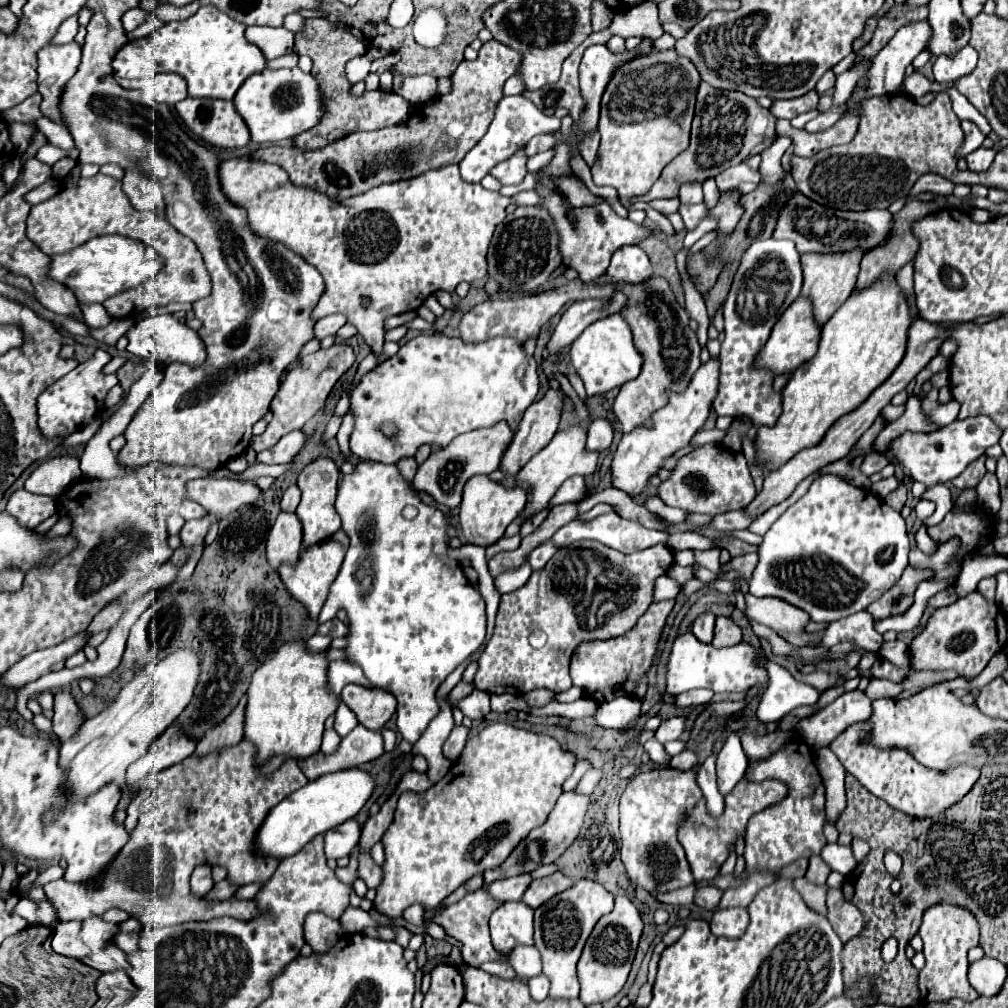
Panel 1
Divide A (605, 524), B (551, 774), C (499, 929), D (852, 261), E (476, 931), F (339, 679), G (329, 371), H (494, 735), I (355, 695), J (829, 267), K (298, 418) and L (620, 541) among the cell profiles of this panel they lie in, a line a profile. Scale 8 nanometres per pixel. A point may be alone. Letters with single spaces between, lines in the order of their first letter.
A L
B H
C
D J
E
F
G K
I

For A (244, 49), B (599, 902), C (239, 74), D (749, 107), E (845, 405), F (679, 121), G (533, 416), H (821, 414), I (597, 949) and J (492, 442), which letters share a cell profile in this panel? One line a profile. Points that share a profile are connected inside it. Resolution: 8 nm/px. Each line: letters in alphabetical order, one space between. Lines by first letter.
A C
B
D
E H
F
G
I
J

